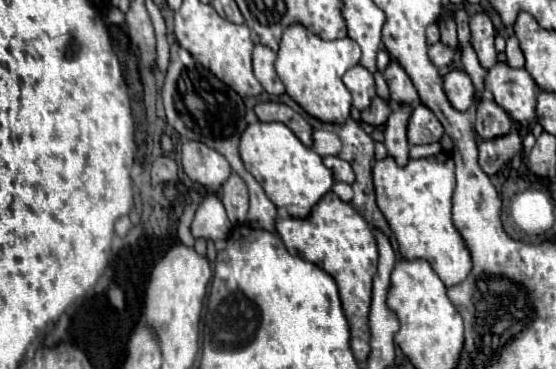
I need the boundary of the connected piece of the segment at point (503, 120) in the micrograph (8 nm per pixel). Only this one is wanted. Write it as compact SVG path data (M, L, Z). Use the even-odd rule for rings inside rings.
M482 98L478 102L474 130L482 140L492 140L508 134L512 130L512 120L492 98Z

